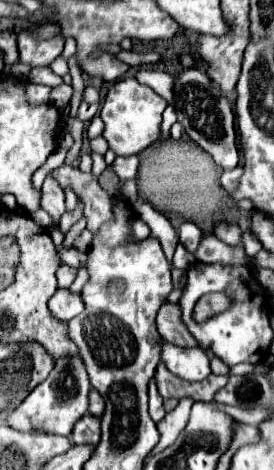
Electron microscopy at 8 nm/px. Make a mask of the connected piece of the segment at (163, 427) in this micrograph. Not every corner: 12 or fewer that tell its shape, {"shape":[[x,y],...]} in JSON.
{"shape":[[182,398],[158,422],[160,444],[170,446],[188,424],[194,400]]}

